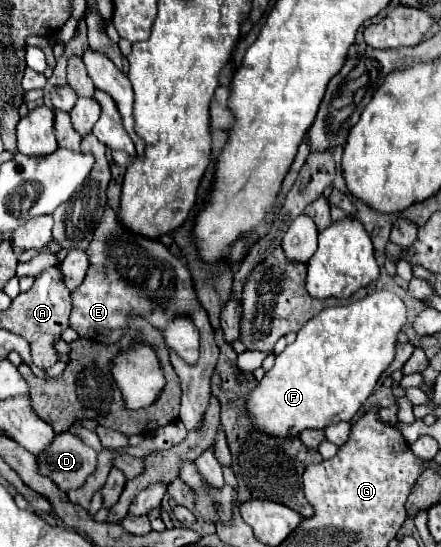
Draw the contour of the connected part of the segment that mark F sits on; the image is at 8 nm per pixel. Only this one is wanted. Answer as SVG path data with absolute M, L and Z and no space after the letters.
M376 291L360 301L344 307L326 307L320 315L310 319L298 339L276 355L276 363L266 371L264 379L248 395L248 413L254 421L254 429L270 437L300 437L306 429L324 431L328 425L350 421L362 403L370 397L378 377L392 363L396 353L396 335L406 321L406 305L390 291Z

